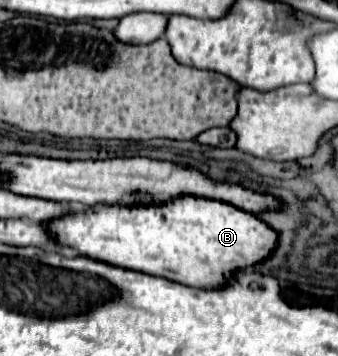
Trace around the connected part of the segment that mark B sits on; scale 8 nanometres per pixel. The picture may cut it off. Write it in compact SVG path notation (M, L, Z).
M178 197L168 205L156 207L86 209L56 219L48 227L60 245L74 247L80 255L160 275L188 287L220 287L228 271L242 271L268 259L278 245L278 233L260 217L228 203L200 197Z

